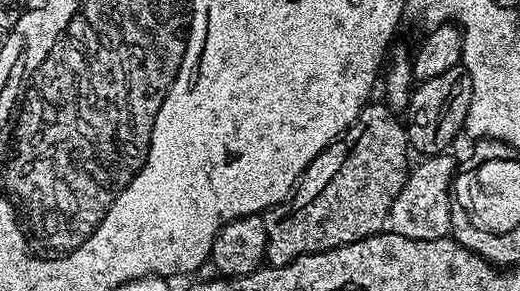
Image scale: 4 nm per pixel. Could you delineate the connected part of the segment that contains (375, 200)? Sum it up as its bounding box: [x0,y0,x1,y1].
[263,101,410,266]

